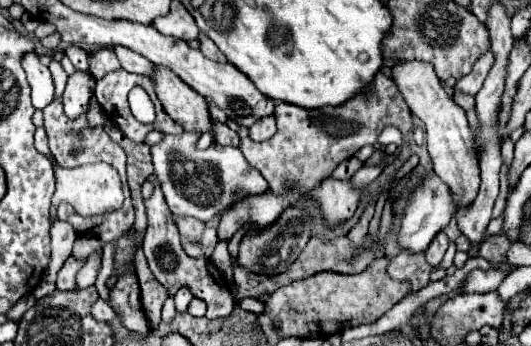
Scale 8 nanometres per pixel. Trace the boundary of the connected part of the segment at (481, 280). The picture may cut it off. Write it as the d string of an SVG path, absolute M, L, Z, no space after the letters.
M474 269L470 273L470 277L466 279L466 285L460 289L460 293L488 293L488 291L496 291L498 285L506 279L506 275L502 275L502 271L480 271Z

